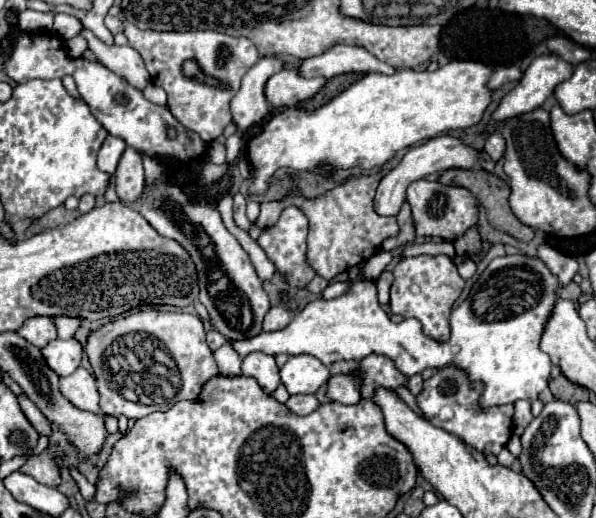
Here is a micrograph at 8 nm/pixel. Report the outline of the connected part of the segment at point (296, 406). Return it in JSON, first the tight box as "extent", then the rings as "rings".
{"extent":[286,394,320,416],"rings":[[[296,394],[296,396],[290,396],[286,402],[288,410],[292,410],[298,416],[306,416],[306,414],[314,412],[318,408],[318,404],[320,402],[316,400],[314,394]]]}

